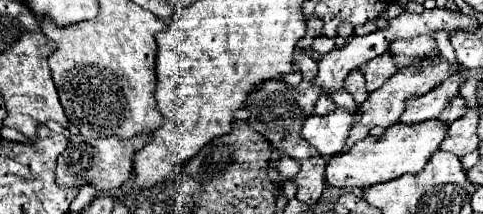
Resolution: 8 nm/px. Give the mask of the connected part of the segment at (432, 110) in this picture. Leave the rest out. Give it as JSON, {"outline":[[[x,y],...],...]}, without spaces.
{"outline":[[[459,71],[459,73],[451,75],[445,83],[441,83],[433,91],[407,99],[405,111],[401,113],[399,123],[413,125],[413,123],[423,123],[423,121],[429,121],[429,119],[437,119],[437,115],[441,113],[441,107],[445,107],[445,103],[449,99],[453,99],[453,95],[459,93],[461,83],[465,81],[465,71]]]}

